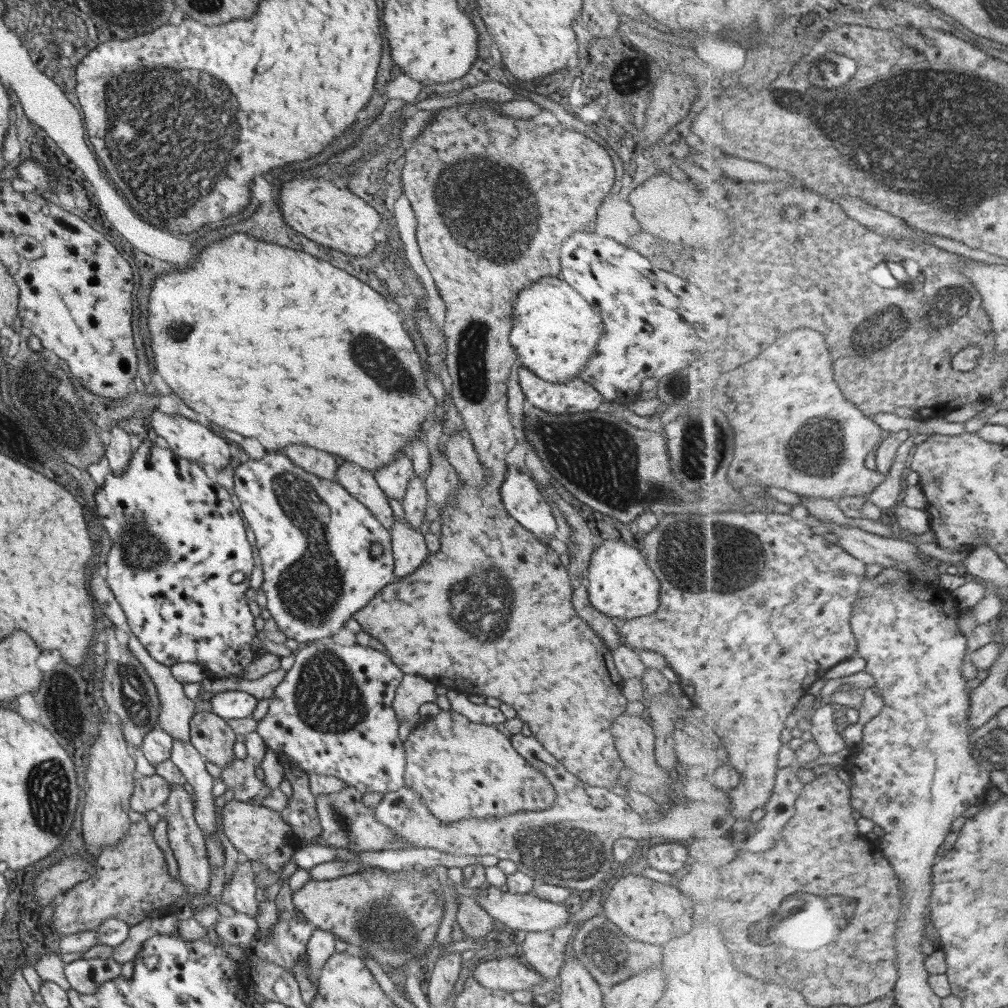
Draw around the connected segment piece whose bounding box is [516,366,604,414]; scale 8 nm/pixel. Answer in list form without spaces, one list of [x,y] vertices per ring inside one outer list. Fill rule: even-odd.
[[[523,366],[516,373],[524,399],[539,410],[573,414],[603,407],[604,398],[577,376],[567,382],[547,382]]]

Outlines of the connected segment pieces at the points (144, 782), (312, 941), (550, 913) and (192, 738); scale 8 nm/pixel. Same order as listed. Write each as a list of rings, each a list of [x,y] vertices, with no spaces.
[[[153,774],[134,782],[129,806],[131,810],[142,814],[149,810],[159,811],[167,795],[169,795],[168,783],[161,776]]]
[[[320,929],[314,930],[305,943],[308,960],[308,979],[313,986],[318,984],[318,974],[325,961],[334,953],[335,935]]]
[[[493,886],[487,887],[479,895],[473,898],[481,905],[488,916],[495,921],[511,928],[511,930],[523,932],[543,932],[551,929],[557,929],[561,925],[567,924],[570,913],[567,911],[564,903],[554,903],[548,900],[541,900],[530,893],[509,894],[502,888]]]
[[[195,712],[188,723],[188,741],[207,762],[220,769],[234,759],[235,733],[212,712]]]

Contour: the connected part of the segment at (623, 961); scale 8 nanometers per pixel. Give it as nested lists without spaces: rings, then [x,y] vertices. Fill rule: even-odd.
[[[603,916],[589,918],[588,921],[581,922],[572,934],[571,940],[567,941],[567,948],[580,960],[580,963],[603,990],[626,978],[631,978],[645,966],[661,962],[661,950],[657,950],[655,944],[643,944],[637,940],[629,940],[628,936],[626,937],[621,930],[606,921]]]

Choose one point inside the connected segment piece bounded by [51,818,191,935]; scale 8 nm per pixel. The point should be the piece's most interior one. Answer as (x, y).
(130, 878)

